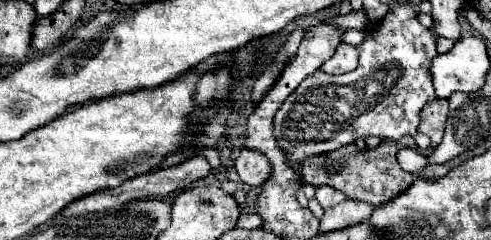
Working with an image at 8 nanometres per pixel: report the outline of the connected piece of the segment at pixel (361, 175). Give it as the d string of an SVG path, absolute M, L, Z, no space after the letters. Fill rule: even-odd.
M404 137L398 143L394 141L382 141L380 147L376 149L366 149L364 153L358 153L356 145L346 145L338 151L326 153L326 155L318 155L318 157L308 157L304 161L304 165L300 167L302 179L314 187L320 185L328 185L334 189L340 189L346 197L350 199L358 199L358 201L366 201L372 207L380 207L382 203L392 201L394 197L398 197L400 193L404 193L416 179L426 179L426 181L434 181L444 177L450 169L462 165L468 155L460 155L454 157L442 165L426 165L422 171L418 173L406 173L402 171L402 167L396 167L396 151L400 151L402 147L410 147L410 149L418 149L418 145L414 143L412 137Z

